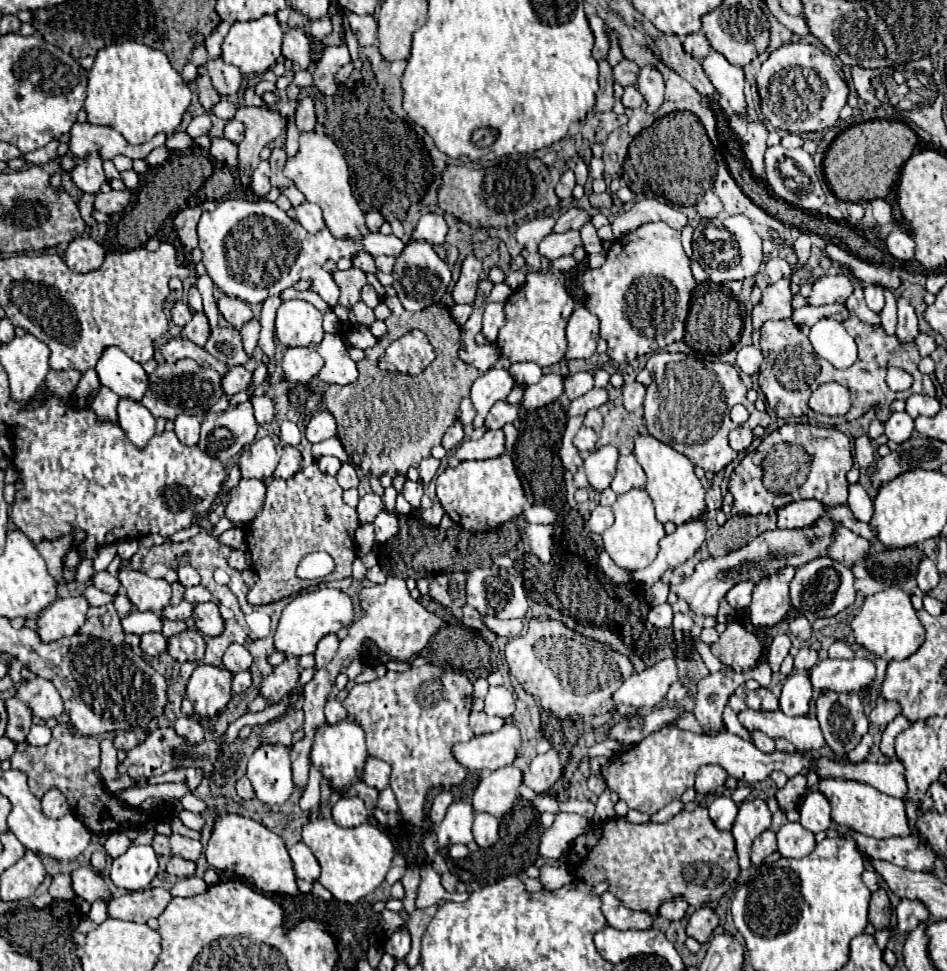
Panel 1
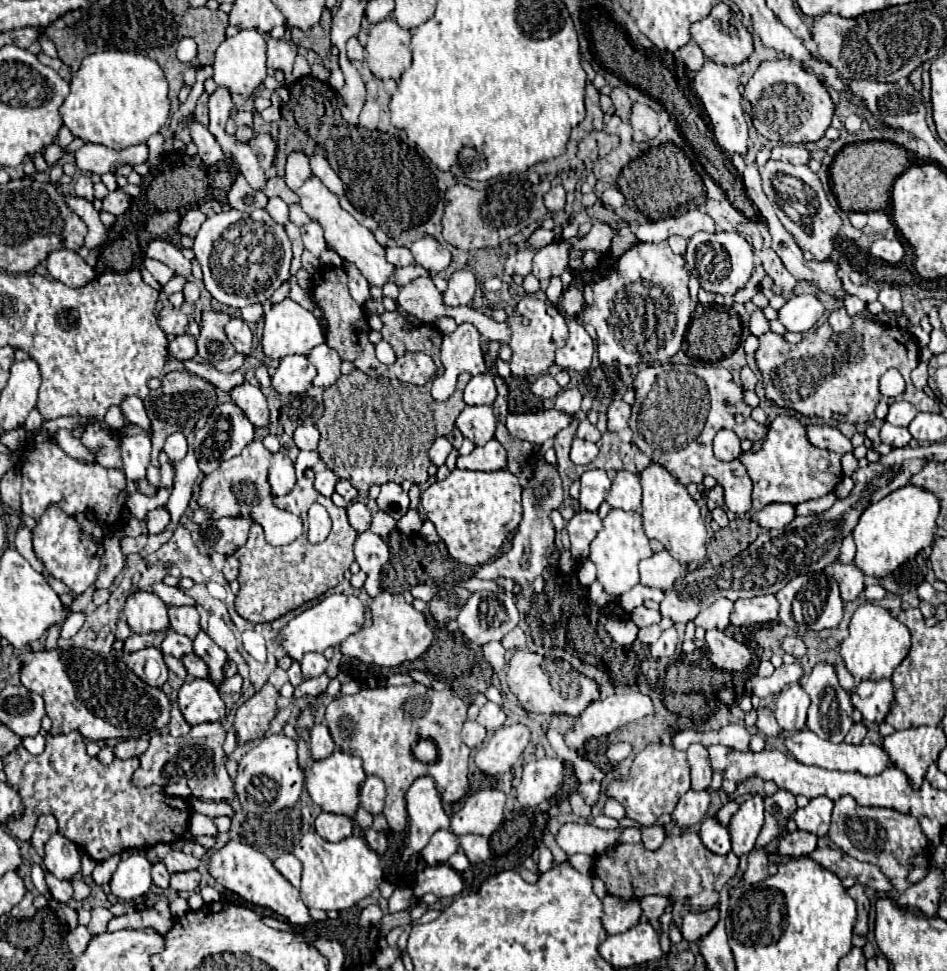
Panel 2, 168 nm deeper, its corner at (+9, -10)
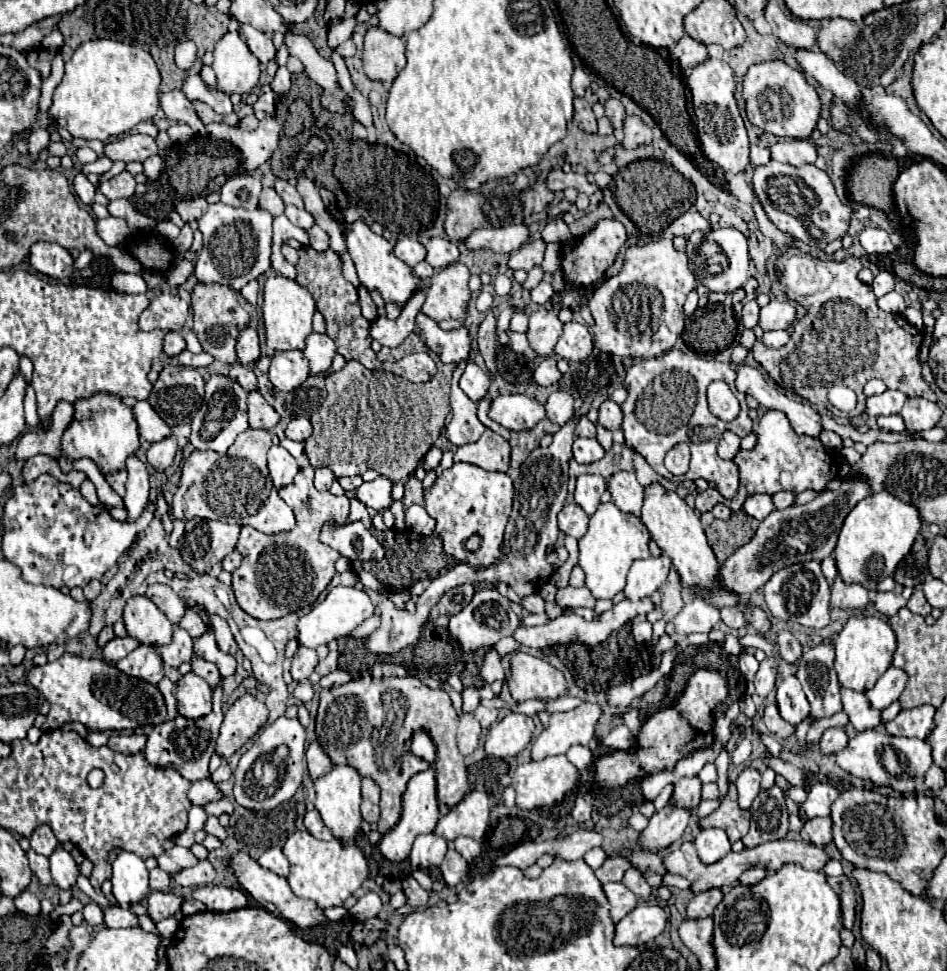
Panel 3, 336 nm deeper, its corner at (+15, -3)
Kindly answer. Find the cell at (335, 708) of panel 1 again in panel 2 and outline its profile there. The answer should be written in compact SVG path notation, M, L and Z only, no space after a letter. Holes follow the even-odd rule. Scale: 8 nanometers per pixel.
M319 724L311 730L309 750L311 750L313 760L323 760L335 752L335 744L331 742L331 736L329 736L329 730L325 724Z

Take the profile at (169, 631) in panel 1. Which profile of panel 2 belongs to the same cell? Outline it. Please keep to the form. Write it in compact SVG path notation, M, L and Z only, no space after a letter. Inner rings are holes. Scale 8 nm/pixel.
M169 630L163 644L161 644L161 652L171 654L175 658L181 658L181 656L193 652L193 642L187 636L181 636L175 630Z

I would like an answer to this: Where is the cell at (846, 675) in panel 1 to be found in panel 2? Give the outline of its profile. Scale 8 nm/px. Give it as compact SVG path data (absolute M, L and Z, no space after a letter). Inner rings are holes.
M891 680L861 682L851 696L853 706L863 714L865 722L881 724L895 702L895 690Z

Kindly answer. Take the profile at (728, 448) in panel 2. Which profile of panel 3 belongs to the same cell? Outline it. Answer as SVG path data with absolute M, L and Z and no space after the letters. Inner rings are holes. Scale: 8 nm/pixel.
M725 431L725 433L721 435L721 439L719 439L719 447L717 447L719 457L721 457L721 459L733 459L735 453L739 451L739 441L741 441L741 439L739 439L735 433Z

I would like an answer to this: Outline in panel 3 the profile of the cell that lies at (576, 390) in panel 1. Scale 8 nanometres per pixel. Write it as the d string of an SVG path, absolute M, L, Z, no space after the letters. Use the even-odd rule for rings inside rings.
M563 389L553 391L545 403L545 409L549 421L557 425L565 425L573 417L573 397Z

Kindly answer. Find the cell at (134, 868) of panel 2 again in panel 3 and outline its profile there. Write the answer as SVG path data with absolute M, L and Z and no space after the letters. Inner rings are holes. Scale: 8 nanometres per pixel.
M123 851L113 863L113 895L121 907L141 903L149 895L149 873L141 857Z

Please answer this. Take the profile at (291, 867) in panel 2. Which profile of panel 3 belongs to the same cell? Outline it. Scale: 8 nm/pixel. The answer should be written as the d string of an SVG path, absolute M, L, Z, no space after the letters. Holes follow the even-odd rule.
M271 847L271 849L267 849L257 861L259 861L261 867L265 867L265 869L269 869L269 871L273 871L273 873L277 873L277 875L281 875L281 877L289 877L289 861L285 859L281 847Z

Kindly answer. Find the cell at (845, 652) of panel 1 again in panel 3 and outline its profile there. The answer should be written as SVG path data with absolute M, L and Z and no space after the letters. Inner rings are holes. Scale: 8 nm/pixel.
M843 687L841 697L843 697L843 711L849 715L849 721L857 731L873 729L881 723L881 711L871 709L863 693Z

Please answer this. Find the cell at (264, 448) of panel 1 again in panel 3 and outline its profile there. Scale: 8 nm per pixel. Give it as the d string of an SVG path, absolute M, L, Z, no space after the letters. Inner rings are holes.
M247 429L243 431L235 443L229 447L225 455L217 455L215 451L193 451L181 471L179 489L173 497L173 517L175 519L217 519L223 523L237 523L237 525L251 525L257 531L265 535L275 533L287 533L295 527L295 515L293 509L277 495L277 489L273 487L269 473L267 473L267 451L271 447L271 435L263 429Z

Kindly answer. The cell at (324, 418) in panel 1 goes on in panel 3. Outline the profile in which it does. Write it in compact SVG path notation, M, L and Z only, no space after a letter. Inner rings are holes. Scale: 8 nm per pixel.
M305 417L291 419L287 429L285 429L285 435L291 441L305 441L305 439L309 439L311 437L311 423L309 423L309 419L305 419Z

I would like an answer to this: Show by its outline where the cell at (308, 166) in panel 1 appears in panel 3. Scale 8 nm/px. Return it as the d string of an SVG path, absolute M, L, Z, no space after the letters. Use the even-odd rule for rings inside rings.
M355 221L355 223L347 223L345 231L343 231L345 243L347 243L347 251L355 263L359 281L367 287L367 289L377 289L385 301L395 301L399 305L405 305L407 299L411 297L411 293L419 287L419 279L411 273L411 267L405 265L403 261L399 261L393 255L393 245L383 239L381 235L373 233L369 229L369 225L365 225L363 221Z

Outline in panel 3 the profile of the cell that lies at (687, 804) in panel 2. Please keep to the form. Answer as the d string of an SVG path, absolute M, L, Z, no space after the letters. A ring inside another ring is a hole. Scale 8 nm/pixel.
M671 799L661 811L657 811L649 819L647 829L641 833L641 847L651 851L669 847L683 835L689 819L691 811L687 807L675 807L675 799Z

